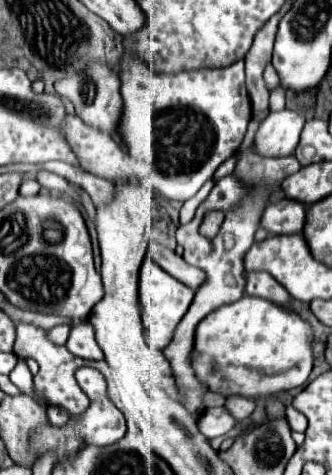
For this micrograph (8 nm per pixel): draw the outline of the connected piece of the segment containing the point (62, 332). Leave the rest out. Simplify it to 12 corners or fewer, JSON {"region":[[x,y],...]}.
{"region":[[71,325],[53,327],[49,331],[53,343],[65,345]]}

